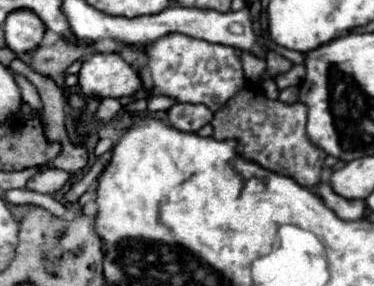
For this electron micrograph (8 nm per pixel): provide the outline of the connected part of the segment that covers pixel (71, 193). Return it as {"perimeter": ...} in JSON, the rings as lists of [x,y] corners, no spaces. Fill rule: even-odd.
{"perimeter":[[[106,152],[106,154],[102,154],[100,156],[100,162],[98,164],[94,164],[92,168],[90,168],[90,172],[80,180],[80,182],[76,182],[76,184],[72,184],[72,188],[68,190],[68,194],[66,194],[66,200],[70,200],[70,202],[76,202],[90,186],[92,186],[92,182],[98,178],[98,174],[102,172],[102,168],[106,166],[106,162],[110,160],[110,154],[112,152]]]}

